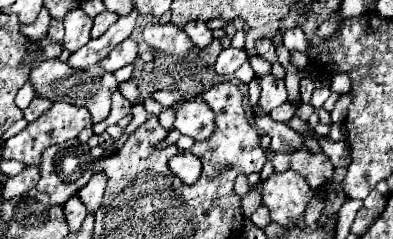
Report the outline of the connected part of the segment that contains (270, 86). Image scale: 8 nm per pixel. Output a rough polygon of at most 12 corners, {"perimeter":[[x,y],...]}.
{"perimeter":[[260,78],[258,106],[268,114],[286,102],[284,80]]}

